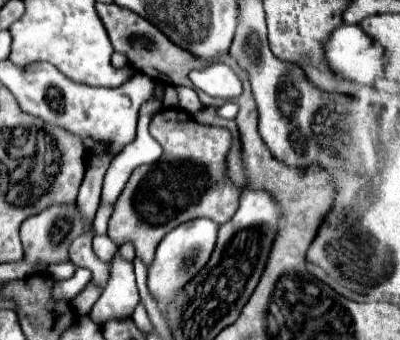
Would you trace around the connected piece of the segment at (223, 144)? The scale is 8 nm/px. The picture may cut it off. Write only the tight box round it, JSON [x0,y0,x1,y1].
[108,107,240,265]

